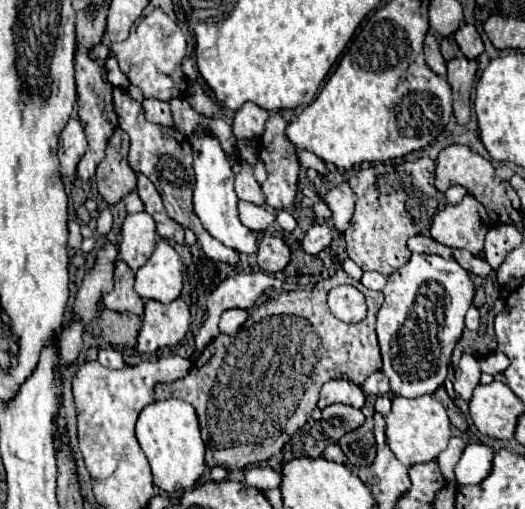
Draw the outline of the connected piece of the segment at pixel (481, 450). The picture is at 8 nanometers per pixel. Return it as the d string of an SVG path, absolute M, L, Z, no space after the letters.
M469 443L463 451L457 467L473 467L473 481L481 483L489 475L489 469L493 465L491 461L493 461L493 451L487 445Z

